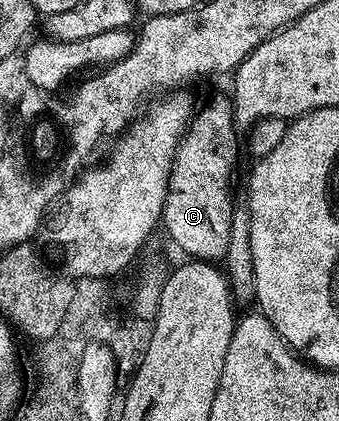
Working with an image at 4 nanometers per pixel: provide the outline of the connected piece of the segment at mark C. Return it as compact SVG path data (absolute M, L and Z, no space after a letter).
M230 94L215 95L207 107L198 108L175 154L167 200L163 206L162 226L171 239L195 261L222 261L229 249L229 229L233 214L231 174L235 158L241 155L241 135L235 132L237 120Z

